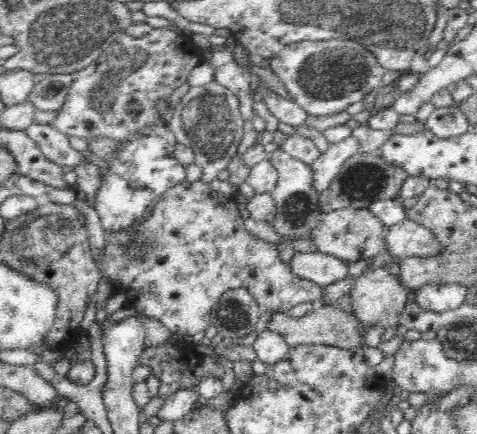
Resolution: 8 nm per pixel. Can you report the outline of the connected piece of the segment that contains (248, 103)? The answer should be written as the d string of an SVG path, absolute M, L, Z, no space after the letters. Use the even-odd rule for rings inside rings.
M227 62L219 66L214 74L214 79L227 87L240 100L240 114L247 120L254 114L254 98L251 87L249 86L250 74L241 65L235 62Z

